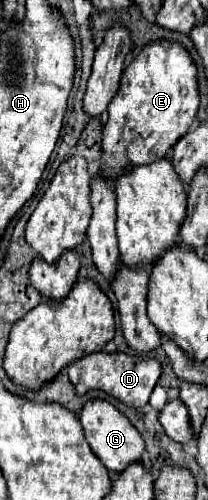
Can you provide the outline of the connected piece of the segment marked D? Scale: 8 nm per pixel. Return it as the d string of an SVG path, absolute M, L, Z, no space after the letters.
M93 352L69 364L69 380L75 384L75 392L83 394L89 388L105 390L107 394L115 396L123 404L131 408L141 408L147 404L159 376L161 376L161 362L157 358L139 358L125 352Z

